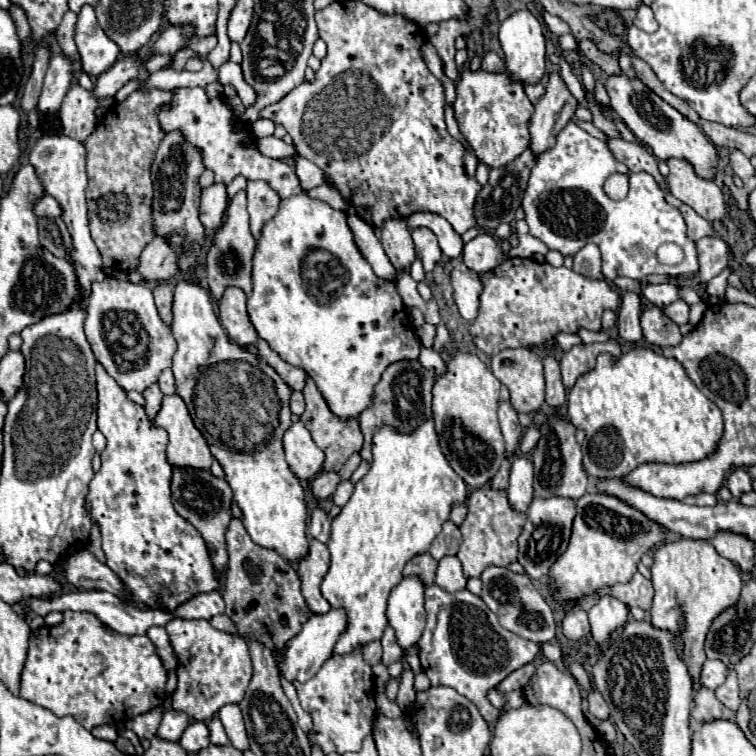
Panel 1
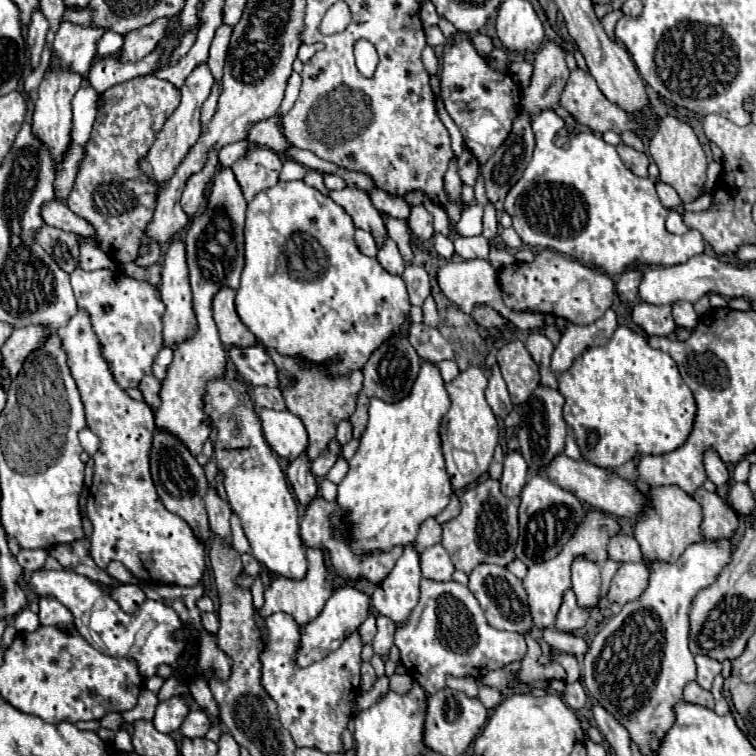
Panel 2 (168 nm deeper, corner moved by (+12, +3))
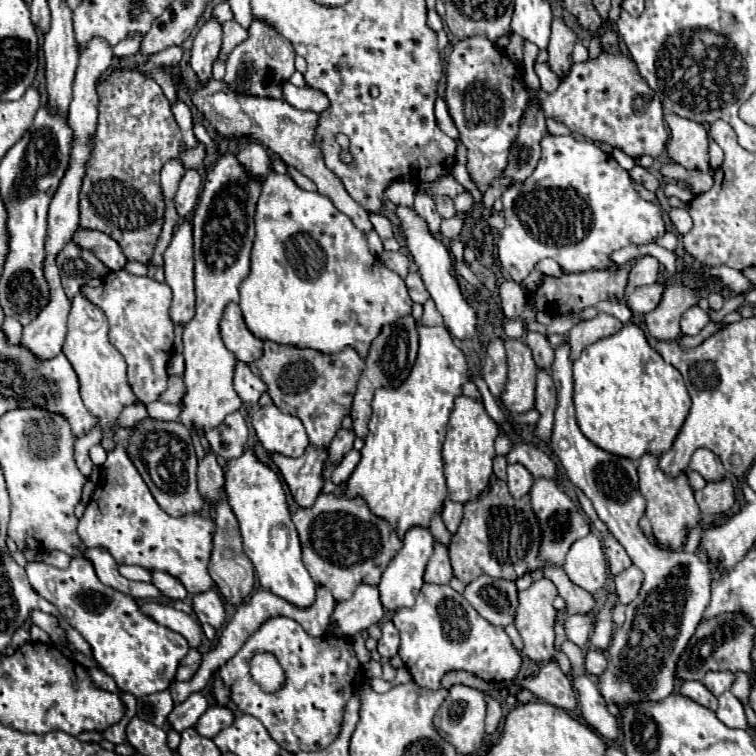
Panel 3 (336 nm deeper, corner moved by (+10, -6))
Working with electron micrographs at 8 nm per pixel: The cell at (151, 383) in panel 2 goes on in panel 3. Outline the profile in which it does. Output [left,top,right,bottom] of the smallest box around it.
[160,376,186,404]

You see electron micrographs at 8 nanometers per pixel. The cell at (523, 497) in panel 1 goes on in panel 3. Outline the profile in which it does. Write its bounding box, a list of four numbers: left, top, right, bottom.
[508,464,534,498]

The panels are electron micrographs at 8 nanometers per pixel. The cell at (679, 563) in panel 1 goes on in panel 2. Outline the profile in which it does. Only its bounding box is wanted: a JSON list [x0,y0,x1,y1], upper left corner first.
[634,487,702,567]

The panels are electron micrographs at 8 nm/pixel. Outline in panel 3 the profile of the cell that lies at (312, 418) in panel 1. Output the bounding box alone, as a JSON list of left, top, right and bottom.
[250,340,364,448]

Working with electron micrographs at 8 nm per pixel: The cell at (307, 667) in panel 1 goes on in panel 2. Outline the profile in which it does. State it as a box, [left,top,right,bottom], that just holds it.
[296,587,370,667]

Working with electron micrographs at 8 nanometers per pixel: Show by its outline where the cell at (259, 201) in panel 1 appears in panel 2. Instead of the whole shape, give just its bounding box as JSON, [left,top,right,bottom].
[232,147,282,201]

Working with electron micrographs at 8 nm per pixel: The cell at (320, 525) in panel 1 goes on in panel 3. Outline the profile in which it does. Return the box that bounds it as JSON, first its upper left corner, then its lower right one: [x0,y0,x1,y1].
[270,444,328,508]

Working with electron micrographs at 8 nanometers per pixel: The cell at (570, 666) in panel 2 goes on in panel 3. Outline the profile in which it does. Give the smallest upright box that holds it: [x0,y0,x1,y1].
[514,578,571,675]

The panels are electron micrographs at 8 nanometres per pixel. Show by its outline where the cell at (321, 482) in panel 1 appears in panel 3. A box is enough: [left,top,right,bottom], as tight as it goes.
[326,428,356,466]

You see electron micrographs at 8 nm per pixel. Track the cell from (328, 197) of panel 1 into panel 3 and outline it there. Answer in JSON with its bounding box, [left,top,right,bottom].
[288,168,316,190]

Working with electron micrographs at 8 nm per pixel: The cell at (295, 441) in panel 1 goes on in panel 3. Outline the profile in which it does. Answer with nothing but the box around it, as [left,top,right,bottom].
[250,404,308,456]

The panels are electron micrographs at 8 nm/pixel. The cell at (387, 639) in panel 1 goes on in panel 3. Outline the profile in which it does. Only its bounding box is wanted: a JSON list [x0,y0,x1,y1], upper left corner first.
[378,620,400,660]

